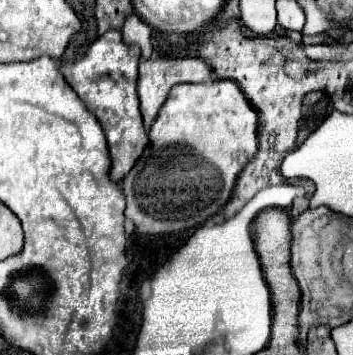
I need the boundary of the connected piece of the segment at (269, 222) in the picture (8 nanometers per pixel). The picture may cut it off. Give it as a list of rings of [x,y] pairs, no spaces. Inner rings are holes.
[[[268,208],[254,218],[254,248],[260,258],[264,280],[272,294],[272,322],[298,322],[300,312],[300,288],[290,270],[290,218],[286,210]],[[288,236],[288,252],[286,252]]]

